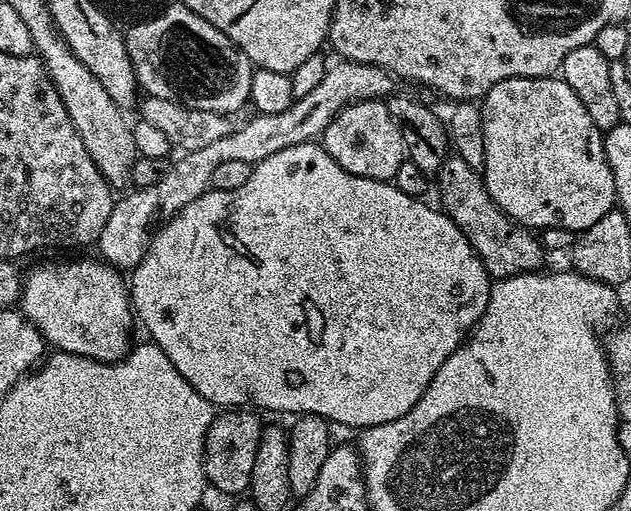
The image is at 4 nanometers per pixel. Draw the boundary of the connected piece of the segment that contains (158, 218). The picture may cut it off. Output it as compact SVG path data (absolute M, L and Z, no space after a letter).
M167 174L157 184L135 188L127 193L131 192L132 194L116 201L113 212L109 212L109 220L105 220L105 228L97 243L102 261L110 262L120 272L134 271L141 264L143 257L147 255L147 249L151 247L157 224L174 217L179 210L185 208L185 204L197 200L193 192L185 192L185 188L179 188L179 182L175 182L171 190L171 178Z

